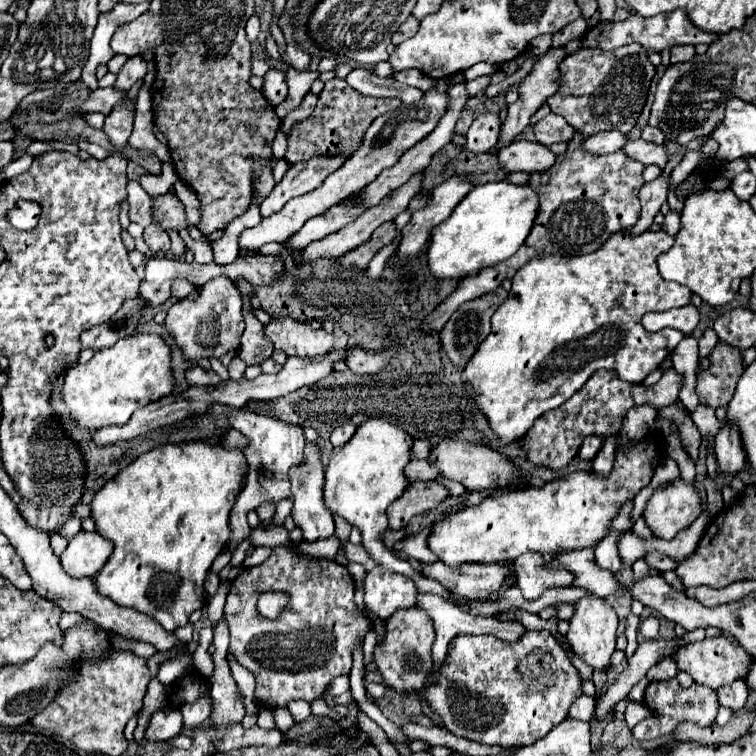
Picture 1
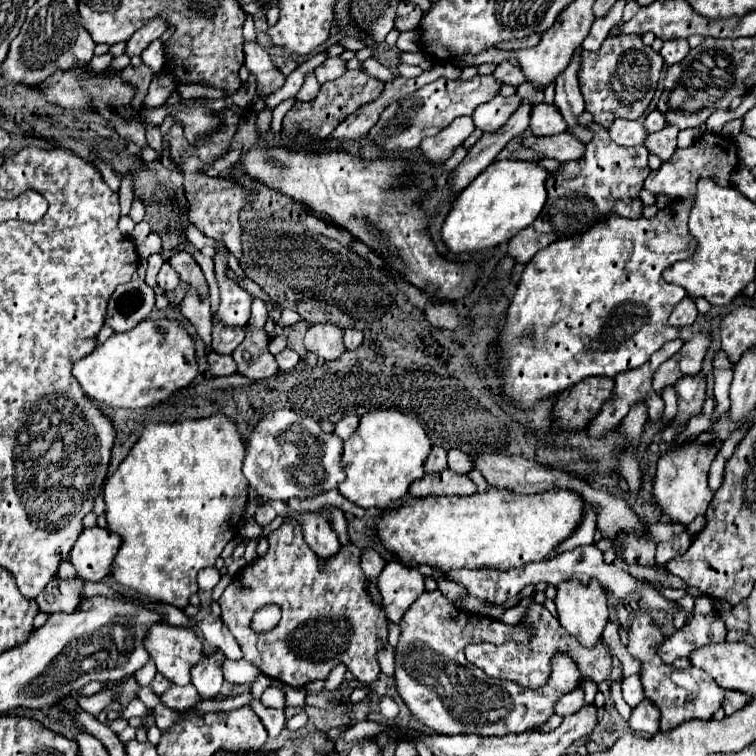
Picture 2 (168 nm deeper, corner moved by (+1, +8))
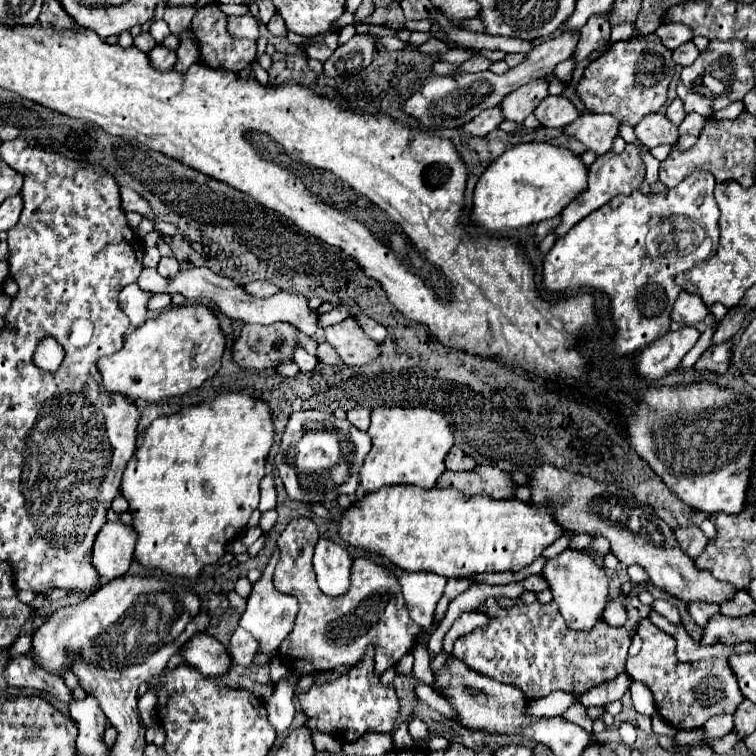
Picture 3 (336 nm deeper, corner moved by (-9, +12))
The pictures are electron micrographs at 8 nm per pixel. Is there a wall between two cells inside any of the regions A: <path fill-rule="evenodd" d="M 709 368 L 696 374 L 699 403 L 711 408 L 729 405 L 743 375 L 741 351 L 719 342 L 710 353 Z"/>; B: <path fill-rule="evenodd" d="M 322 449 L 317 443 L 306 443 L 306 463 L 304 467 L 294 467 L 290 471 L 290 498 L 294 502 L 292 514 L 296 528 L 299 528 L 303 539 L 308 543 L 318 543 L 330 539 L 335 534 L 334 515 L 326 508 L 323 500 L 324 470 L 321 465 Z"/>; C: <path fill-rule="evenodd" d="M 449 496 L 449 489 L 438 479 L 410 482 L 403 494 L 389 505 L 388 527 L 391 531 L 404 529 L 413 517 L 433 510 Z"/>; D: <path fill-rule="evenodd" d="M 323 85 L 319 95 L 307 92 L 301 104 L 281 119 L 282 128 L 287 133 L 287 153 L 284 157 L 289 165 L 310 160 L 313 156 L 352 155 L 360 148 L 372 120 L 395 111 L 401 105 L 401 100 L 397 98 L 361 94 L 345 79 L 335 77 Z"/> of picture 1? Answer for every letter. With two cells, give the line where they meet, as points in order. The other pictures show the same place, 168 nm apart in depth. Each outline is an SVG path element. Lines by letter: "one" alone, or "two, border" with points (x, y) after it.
A: one
B: one
C: one
D: two, border (318, 95), (316, 104), (310, 114), (294, 123), (287, 134)

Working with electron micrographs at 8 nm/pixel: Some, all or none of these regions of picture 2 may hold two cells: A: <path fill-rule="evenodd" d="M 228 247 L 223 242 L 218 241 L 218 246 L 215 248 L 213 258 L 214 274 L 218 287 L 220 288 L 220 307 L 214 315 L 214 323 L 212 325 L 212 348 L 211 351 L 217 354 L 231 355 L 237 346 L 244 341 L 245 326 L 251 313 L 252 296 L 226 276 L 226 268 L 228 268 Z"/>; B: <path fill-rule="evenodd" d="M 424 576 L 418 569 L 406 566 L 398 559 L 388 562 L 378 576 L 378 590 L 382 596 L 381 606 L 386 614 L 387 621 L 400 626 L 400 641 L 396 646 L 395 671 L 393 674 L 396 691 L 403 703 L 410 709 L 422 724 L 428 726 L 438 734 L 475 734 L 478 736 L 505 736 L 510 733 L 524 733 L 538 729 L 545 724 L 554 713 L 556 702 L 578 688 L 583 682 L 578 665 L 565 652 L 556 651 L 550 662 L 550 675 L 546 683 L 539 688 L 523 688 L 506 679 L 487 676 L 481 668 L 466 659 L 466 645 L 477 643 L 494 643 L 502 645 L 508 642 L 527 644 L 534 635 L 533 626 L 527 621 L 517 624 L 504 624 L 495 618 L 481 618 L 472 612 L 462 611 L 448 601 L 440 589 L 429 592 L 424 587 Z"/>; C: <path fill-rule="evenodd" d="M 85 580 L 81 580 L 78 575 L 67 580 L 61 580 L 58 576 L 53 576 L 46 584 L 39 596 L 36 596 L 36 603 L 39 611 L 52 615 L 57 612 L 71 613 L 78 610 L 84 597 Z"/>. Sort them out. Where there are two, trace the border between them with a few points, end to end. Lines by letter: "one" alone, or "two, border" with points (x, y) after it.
A: two, border (214, 322), (219, 322), (228, 327), (244, 327)
B: two, border (425, 590), (409, 606), (397, 623)
C: one

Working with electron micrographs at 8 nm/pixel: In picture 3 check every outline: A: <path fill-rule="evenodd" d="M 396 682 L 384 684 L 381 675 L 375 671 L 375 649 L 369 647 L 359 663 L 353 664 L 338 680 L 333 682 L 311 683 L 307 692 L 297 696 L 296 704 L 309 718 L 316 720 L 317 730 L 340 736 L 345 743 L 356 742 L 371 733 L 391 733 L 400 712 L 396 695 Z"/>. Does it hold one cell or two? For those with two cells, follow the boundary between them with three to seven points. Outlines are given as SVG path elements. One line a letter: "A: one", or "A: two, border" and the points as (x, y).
A: one

